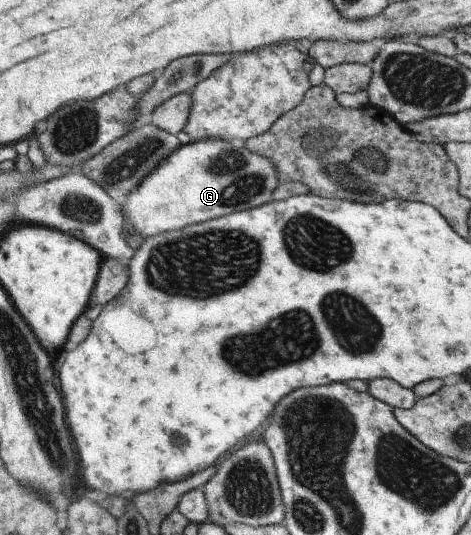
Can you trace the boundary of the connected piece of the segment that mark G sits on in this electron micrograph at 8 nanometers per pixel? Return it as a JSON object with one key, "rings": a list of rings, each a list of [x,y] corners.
{"rings":[[[198,140],[197,142],[190,141],[188,144],[184,144],[180,146],[169,158],[166,158],[146,179],[143,179],[143,182],[129,196],[127,196],[126,199],[121,200],[121,202],[123,203],[122,211],[123,211],[123,216],[126,216],[126,218],[128,218],[128,220],[131,222],[133,226],[132,231],[129,231],[129,232],[133,233],[133,231],[136,230],[138,231],[138,233],[142,234],[142,236],[146,238],[148,236],[158,235],[159,233],[162,233],[162,232],[170,232],[173,229],[186,228],[187,225],[202,223],[202,222],[208,221],[208,219],[211,220],[211,219],[221,218],[221,217],[224,217],[225,215],[228,215],[234,212],[241,212],[247,209],[257,208],[257,207],[260,207],[261,205],[267,204],[268,202],[272,202],[273,193],[278,189],[280,182],[282,181],[281,181],[281,177],[279,176],[279,169],[277,168],[277,165],[275,164],[275,162],[273,162],[271,158],[269,157],[264,157],[263,155],[253,152],[251,149],[248,149],[246,145],[243,147],[236,147],[234,143],[230,143],[228,142],[228,140],[202,140],[202,141]]]}

